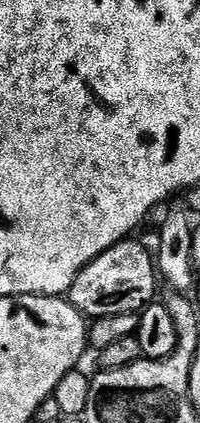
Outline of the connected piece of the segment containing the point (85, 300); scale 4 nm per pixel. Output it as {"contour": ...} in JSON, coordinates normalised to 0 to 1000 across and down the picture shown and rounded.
{"contour":[[[675,565],[580,574],[520,593],[460,622],[440,622],[380,650],[340,695],[340,709],[415,749],[535,749],[625,740],[705,740],[735,721],[775,709],[770,690],[800,683],[800,657],[775,610]]]}

